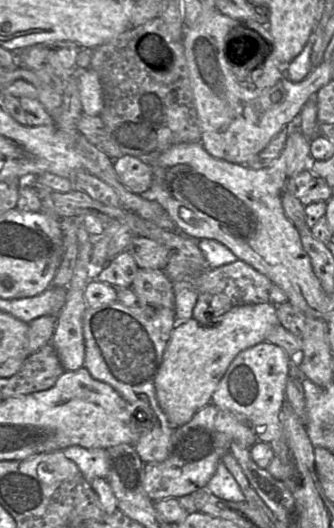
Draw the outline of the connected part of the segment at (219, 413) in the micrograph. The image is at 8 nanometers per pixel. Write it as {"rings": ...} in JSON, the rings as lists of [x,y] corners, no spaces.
{"rings":[[[210,402],[197,411],[186,424],[174,429],[168,457],[164,461],[144,465],[143,488],[153,502],[191,494],[206,487],[222,456],[229,452],[232,442],[251,448],[257,441],[256,432],[243,417]]]}

